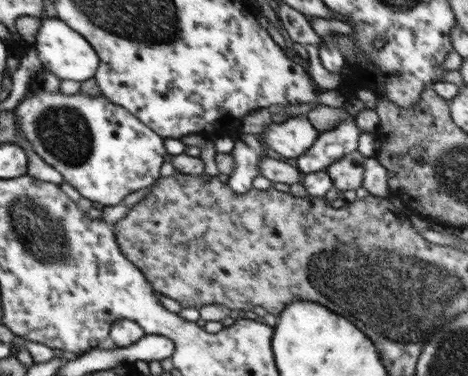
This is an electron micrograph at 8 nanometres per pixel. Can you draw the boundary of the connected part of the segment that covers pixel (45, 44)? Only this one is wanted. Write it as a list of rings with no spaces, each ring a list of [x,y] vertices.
[[[47,18],[40,25],[34,41],[30,42],[38,51],[42,68],[44,71],[50,70],[58,78],[74,79],[83,82],[84,80],[94,78],[94,75],[101,65],[96,50],[86,41],[80,33],[68,27],[67,23],[58,18]]]

